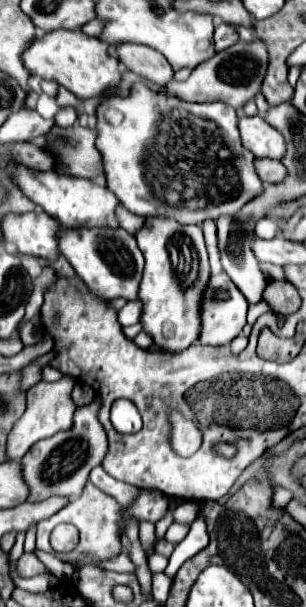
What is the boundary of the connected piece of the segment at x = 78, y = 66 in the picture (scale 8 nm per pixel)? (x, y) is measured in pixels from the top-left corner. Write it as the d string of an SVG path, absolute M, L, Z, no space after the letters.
M56 29L44 33L42 37L34 37L34 41L24 49L22 63L30 73L40 75L42 79L56 81L58 85L72 91L78 99L88 99L104 93L106 89L118 85L124 67L120 65L118 57L110 53L110 45L96 37L86 37L82 31L68 31Z

